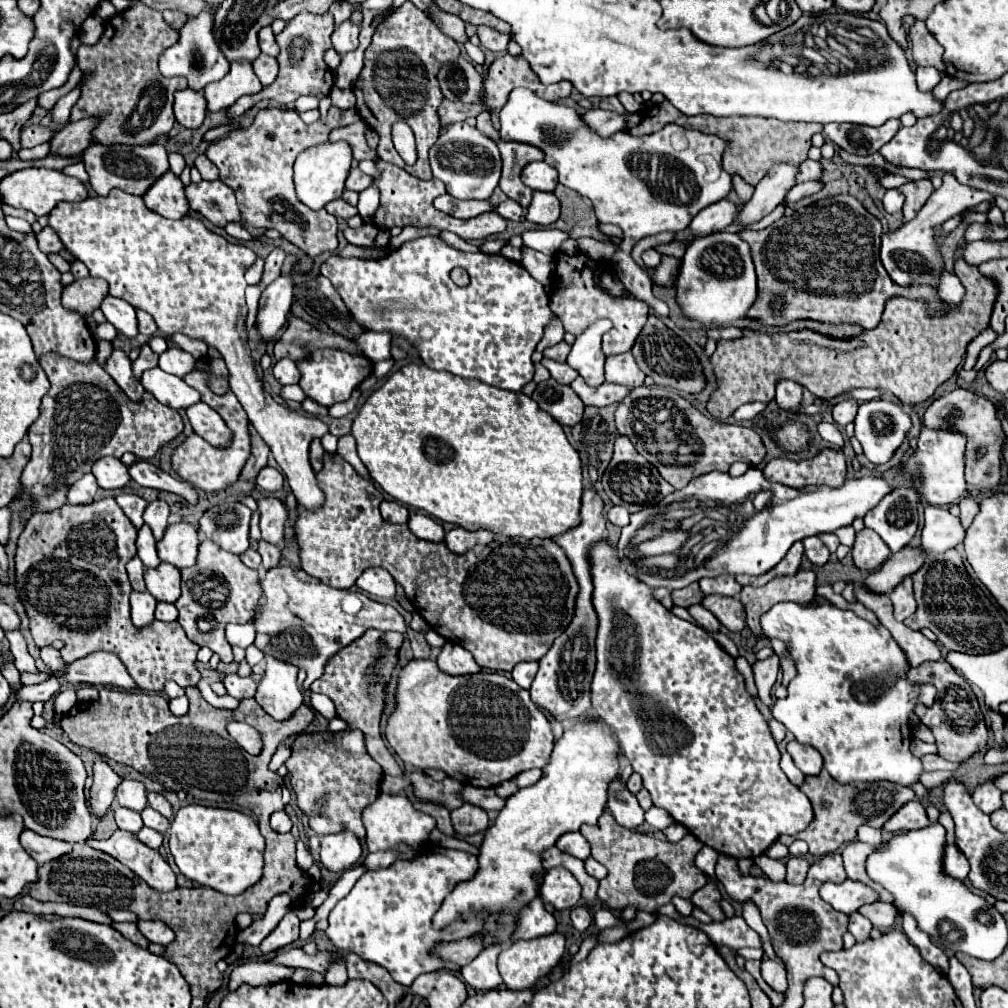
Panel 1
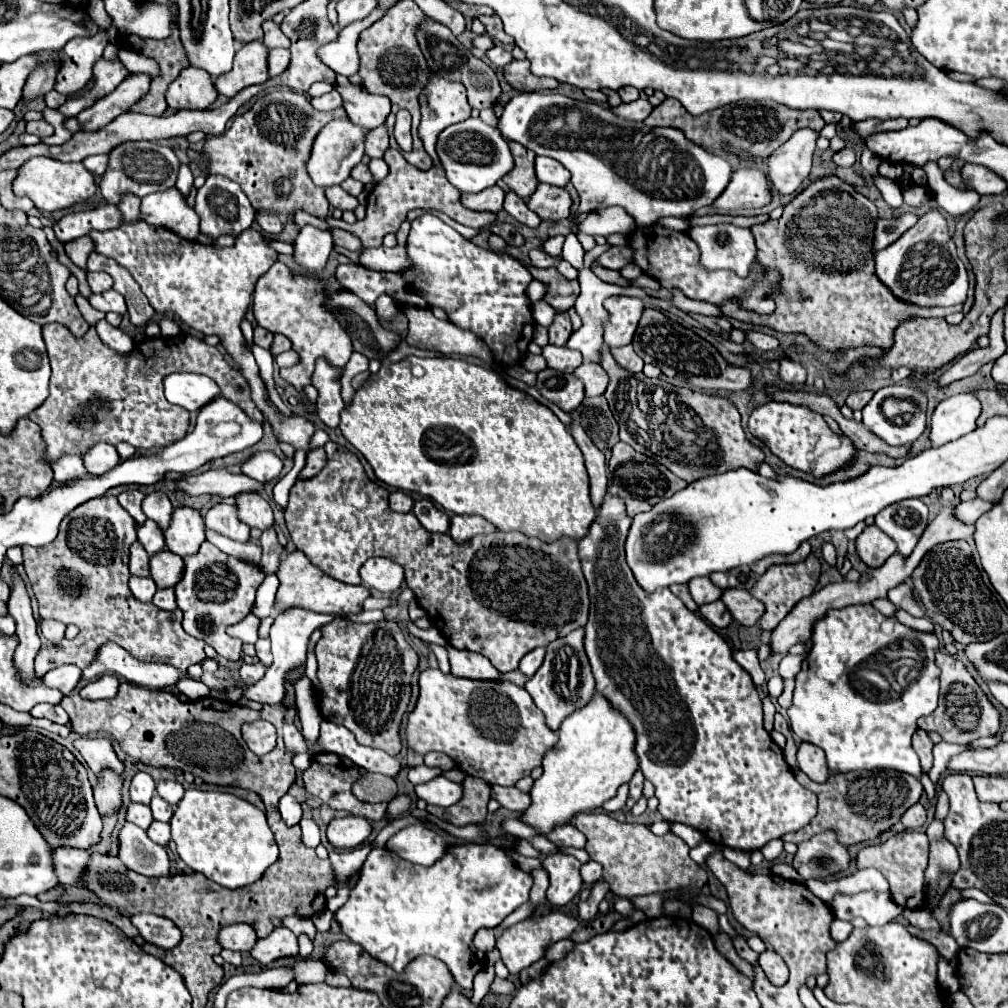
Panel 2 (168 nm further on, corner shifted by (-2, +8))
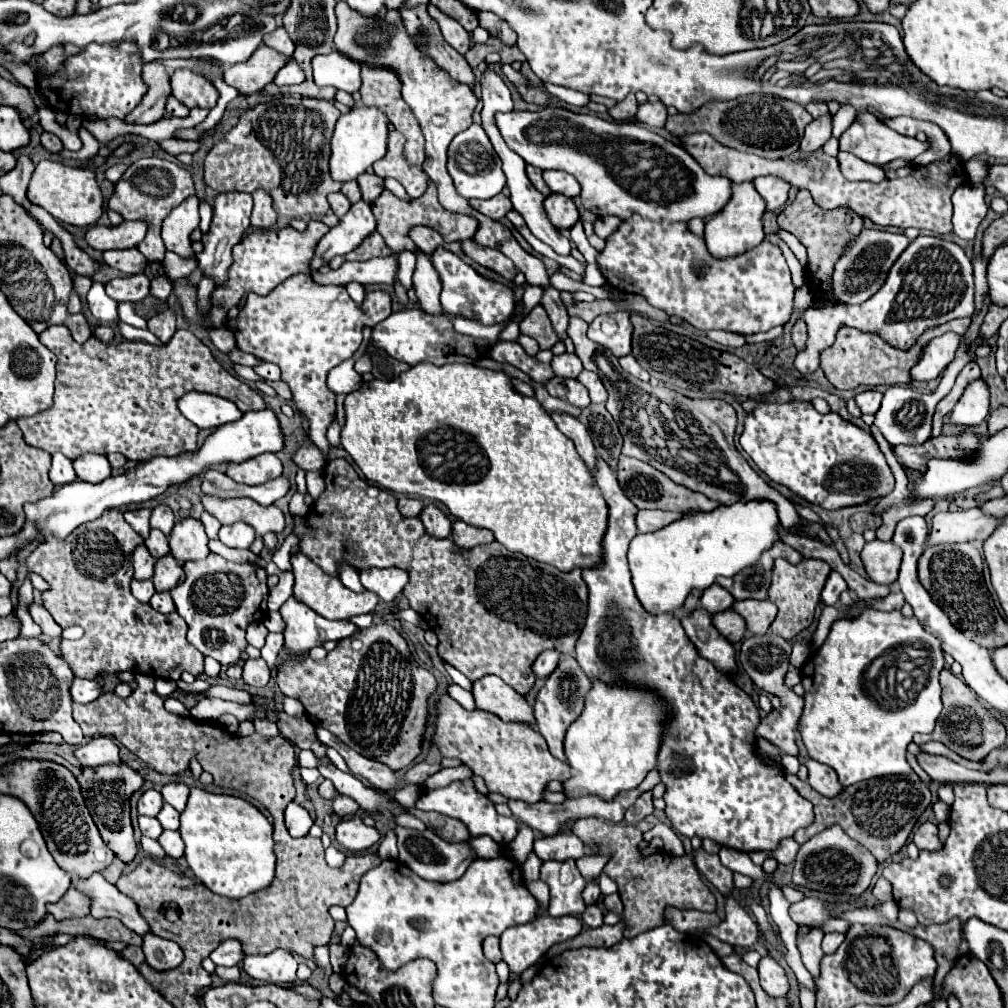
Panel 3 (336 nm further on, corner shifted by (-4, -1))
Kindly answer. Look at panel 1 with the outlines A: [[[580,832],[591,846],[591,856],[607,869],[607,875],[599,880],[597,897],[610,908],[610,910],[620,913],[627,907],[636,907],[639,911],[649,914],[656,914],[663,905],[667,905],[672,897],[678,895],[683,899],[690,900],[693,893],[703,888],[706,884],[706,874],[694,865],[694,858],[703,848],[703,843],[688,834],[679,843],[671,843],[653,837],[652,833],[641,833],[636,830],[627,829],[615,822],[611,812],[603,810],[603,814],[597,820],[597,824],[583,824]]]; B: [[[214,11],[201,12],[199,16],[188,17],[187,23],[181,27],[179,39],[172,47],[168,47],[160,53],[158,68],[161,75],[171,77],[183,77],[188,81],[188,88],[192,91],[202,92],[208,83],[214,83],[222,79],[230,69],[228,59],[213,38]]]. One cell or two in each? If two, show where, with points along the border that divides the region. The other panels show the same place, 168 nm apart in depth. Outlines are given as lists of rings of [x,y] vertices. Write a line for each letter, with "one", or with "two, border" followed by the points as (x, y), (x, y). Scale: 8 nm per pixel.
A: one
B: one

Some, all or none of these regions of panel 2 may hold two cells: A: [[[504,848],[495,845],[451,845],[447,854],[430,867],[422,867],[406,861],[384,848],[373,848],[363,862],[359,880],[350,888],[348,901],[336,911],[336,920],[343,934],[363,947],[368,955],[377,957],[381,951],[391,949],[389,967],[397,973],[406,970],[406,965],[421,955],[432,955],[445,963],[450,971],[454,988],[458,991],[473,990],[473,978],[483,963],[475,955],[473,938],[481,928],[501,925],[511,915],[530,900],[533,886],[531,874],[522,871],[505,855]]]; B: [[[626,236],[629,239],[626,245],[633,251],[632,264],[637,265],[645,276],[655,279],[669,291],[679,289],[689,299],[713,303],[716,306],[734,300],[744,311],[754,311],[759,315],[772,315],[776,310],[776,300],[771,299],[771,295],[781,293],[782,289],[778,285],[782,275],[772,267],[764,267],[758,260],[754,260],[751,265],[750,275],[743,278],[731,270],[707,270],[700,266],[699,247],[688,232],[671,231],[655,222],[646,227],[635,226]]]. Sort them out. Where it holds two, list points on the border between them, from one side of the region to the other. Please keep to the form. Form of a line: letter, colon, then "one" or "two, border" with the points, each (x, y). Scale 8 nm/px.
A: one
B: one

